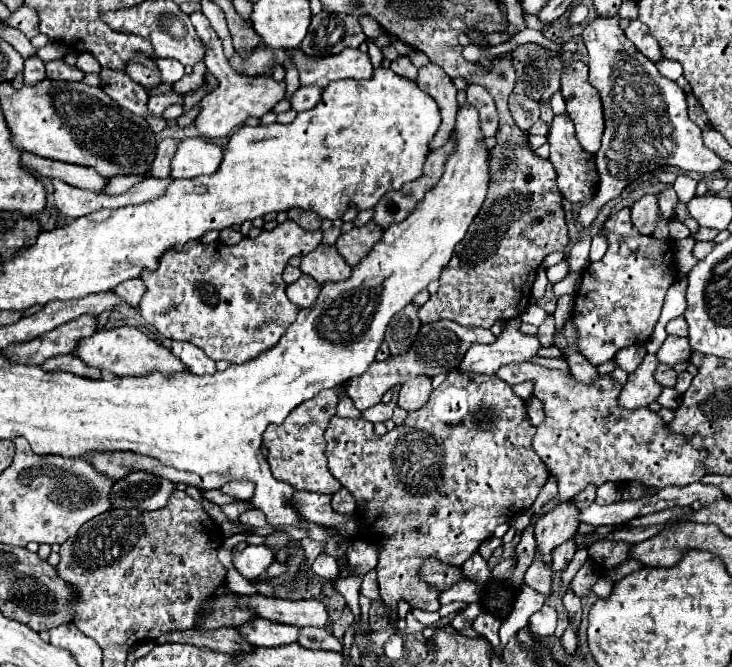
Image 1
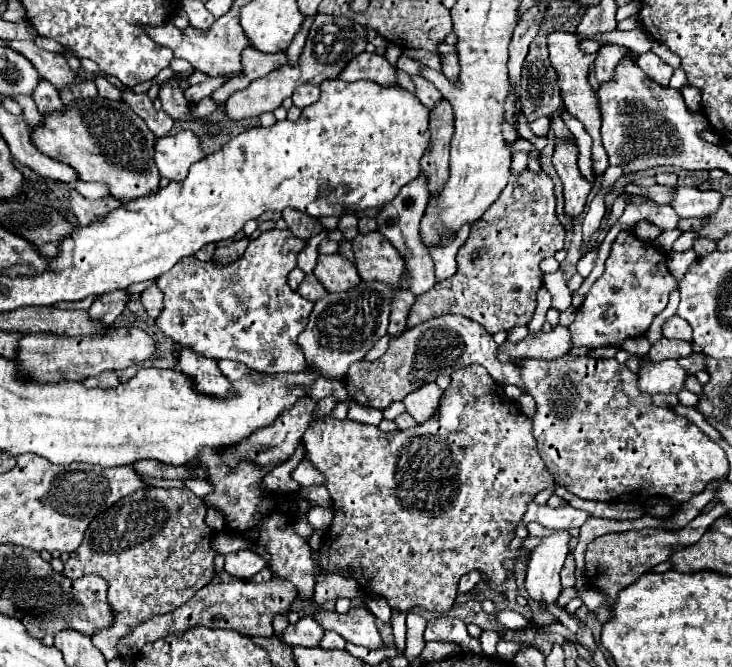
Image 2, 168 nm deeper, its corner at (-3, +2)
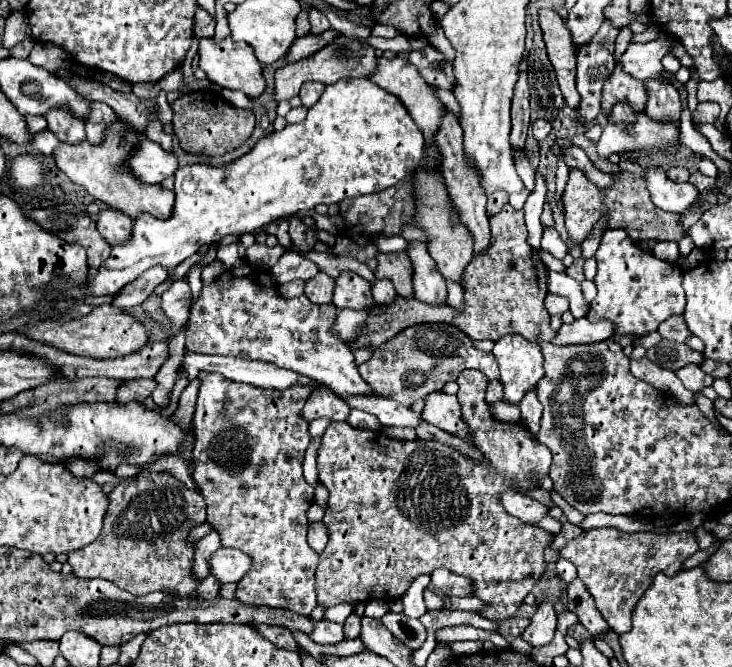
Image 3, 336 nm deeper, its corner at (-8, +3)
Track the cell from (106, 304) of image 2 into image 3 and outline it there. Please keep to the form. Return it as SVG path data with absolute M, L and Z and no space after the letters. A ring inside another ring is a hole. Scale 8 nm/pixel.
M153 266L149 270L145 270L141 276L137 276L137 280L133 280L131 284L127 284L119 294L117 298L113 300L113 304L117 304L117 308L131 308L131 306L137 306L141 302L145 302L153 290L165 282L169 276L167 268L161 268L161 266Z

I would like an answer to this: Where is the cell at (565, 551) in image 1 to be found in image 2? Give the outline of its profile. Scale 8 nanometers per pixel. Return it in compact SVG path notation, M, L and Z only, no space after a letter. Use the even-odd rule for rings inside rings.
M572 551L566 557L566 563L560 571L560 577L562 577L562 587L574 587L574 555L572 555Z

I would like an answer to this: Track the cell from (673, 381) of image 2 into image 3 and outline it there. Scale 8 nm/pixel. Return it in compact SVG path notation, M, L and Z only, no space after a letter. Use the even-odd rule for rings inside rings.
M687 364L685 368L677 370L677 376L683 380L685 388L691 390L691 392L699 392L699 390L703 390L705 386L711 386L711 384L713 384L713 376L705 374L705 372L703 372L699 366L695 366L695 364Z

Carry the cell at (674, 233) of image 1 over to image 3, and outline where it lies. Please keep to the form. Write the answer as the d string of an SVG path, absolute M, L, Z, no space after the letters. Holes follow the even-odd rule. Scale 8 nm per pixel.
M659 242L659 244L653 248L653 254L655 254L659 260L677 262L677 258L679 258L679 248L677 248L675 242Z

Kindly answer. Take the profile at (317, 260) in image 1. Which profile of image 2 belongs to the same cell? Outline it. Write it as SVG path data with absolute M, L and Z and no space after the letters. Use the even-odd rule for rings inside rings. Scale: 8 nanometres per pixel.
M338 253L318 255L314 277L318 277L326 291L346 291L360 281L354 263Z

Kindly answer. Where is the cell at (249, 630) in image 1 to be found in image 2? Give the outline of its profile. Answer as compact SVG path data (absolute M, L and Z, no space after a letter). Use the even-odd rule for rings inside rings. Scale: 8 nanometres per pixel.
M302 617L296 623L290 623L284 633L282 633L282 641L290 647L294 645L302 645L302 647L316 647L320 637L322 637L324 629L320 625L316 625L316 621L312 621L312 617Z

